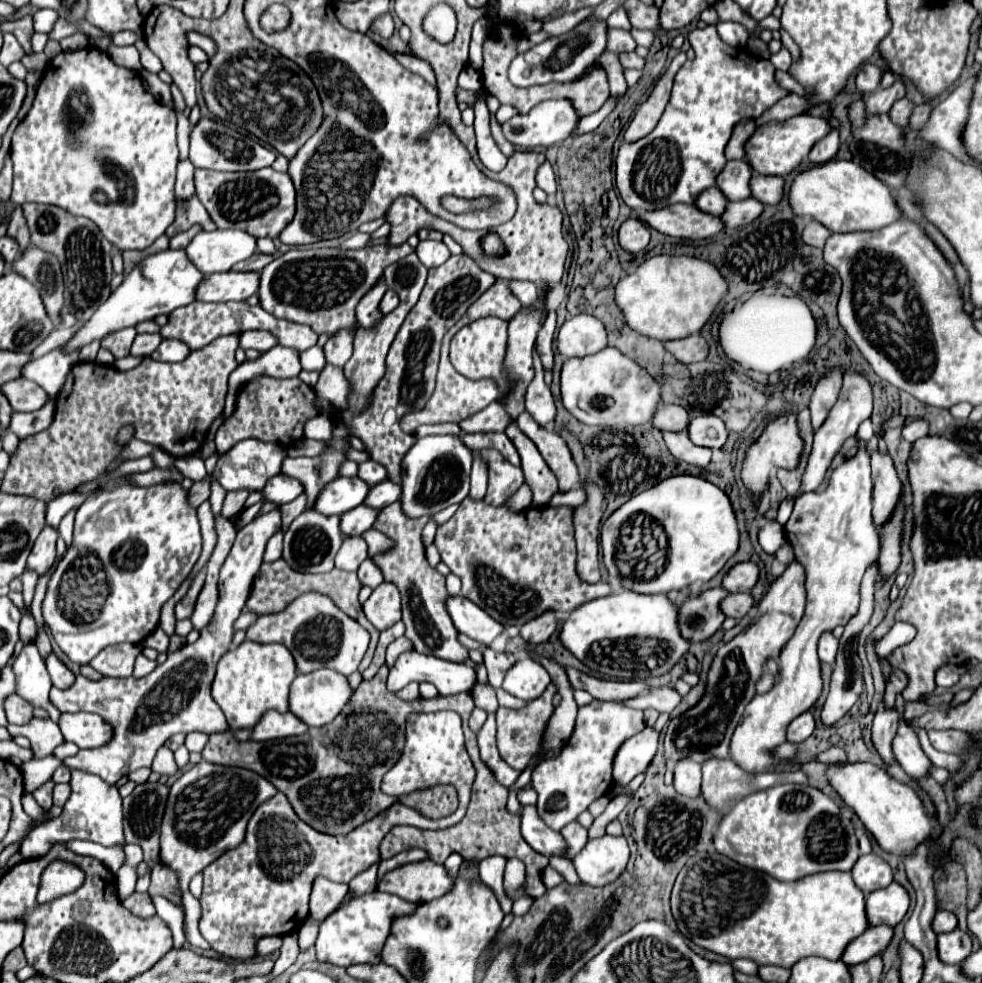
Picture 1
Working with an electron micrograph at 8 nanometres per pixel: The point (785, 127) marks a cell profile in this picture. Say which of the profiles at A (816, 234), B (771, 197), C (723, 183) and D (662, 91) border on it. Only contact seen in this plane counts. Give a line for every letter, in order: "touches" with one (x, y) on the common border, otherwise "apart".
A: apart
B: touches (768, 175)
C: touches (750, 166)
D: apart

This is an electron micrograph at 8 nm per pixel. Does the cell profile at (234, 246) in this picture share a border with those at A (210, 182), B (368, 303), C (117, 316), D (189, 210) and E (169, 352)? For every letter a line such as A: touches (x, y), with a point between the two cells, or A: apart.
A: touches (239, 229)
B: apart
C: touches (194, 263)
D: touches (209, 230)
E: apart

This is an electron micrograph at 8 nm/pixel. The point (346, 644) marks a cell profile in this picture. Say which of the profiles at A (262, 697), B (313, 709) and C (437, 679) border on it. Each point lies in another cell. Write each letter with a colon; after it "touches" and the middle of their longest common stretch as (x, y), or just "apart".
A: touches (278, 643)
B: touches (326, 668)
C: apart

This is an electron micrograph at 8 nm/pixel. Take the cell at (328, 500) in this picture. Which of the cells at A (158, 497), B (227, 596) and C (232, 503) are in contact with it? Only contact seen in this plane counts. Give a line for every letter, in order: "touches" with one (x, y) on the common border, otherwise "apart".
A: apart
B: apart
C: apart

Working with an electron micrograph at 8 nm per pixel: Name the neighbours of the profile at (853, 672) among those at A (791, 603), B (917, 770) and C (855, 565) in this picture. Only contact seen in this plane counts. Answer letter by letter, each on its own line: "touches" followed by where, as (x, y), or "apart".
A: apart
B: apart
C: touches (859, 591)

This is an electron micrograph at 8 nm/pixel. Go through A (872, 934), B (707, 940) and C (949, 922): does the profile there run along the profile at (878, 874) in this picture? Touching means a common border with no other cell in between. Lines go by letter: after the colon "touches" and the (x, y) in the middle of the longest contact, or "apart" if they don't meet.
A: apart
B: touches (856, 885)
C: apart

